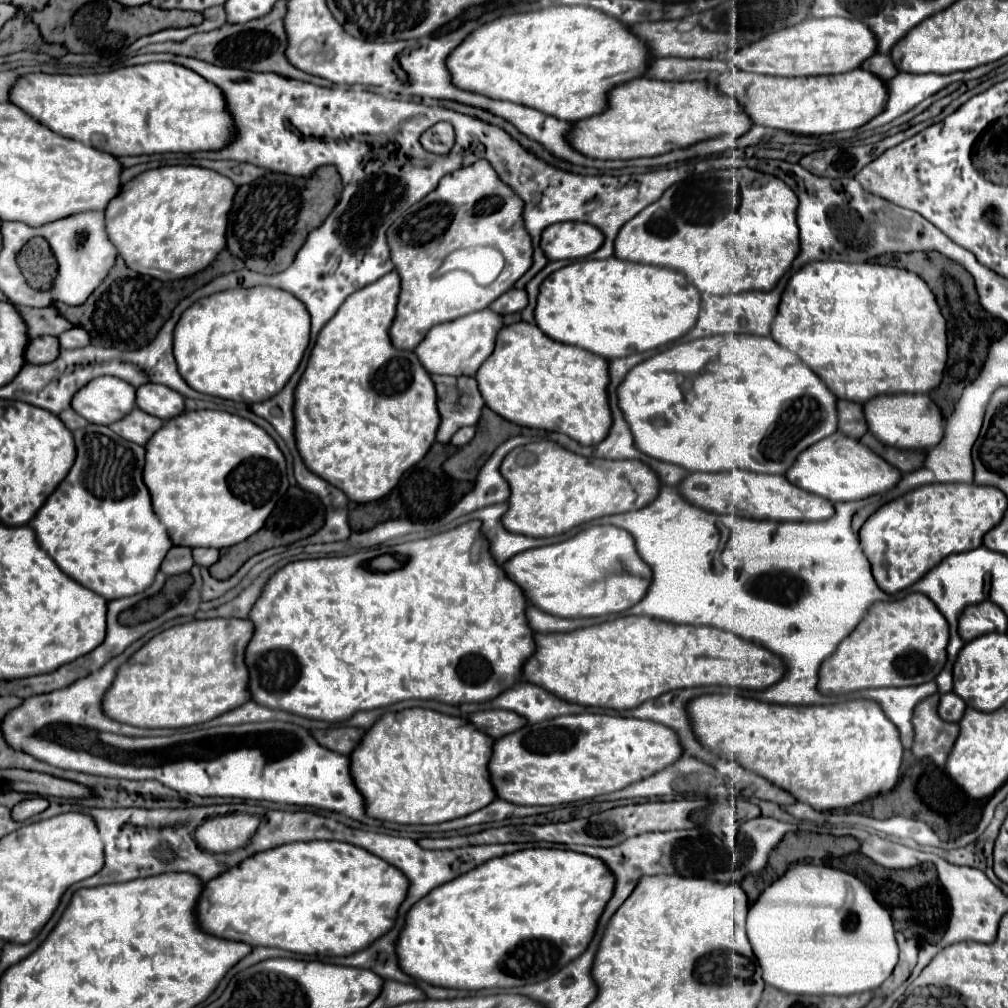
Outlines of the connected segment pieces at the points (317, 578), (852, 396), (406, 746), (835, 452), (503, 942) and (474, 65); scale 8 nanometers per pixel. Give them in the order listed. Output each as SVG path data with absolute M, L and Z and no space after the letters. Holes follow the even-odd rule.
M465 522L453 530L435 534L423 540L411 540L389 548L371 548L365 552L349 554L349 556L335 556L335 558L315 558L315 560L297 560L289 562L281 570L277 570L271 580L267 580L257 604L253 604L249 612L249 620L253 622L253 638L245 648L245 666L249 670L249 694L261 706L291 712L311 720L323 722L343 722L349 720L359 710L373 710L383 708L401 700L421 698L421 700L437 700L445 704L463 704L463 702L481 702L491 700L493 696L501 694L503 688L509 688L519 682L519 670L523 662L533 654L533 630L525 618L527 600L517 584L513 584L501 566L489 554L489 542L481 536L479 542L479 522ZM381 556L393 556L397 568L383 570L377 562Z
M831 260L805 264L799 272L793 274L793 278L789 280L789 284L781 296L779 312L771 324L771 336L779 346L797 354L803 360L803 364L809 366L839 400L851 400L851 402L859 402L859 404L863 404L865 400L871 400L873 396L879 396L879 394L929 392L931 388L935 388L941 382L943 368L947 364L947 326L945 326L945 318L941 316L937 302L933 300L933 292L929 292L929 286L917 274L901 268L893 268L893 266L851 264L851 262L831 262Z
M405 708L401 712L383 714L363 734L363 740L349 754L349 768L357 790L365 798L367 816L397 824L439 824L475 812L497 798L489 788L489 776L485 776L489 744L493 744L493 740L473 728L473 724L467 724L461 716L447 716L425 708Z
M835 432L833 436L821 440L821 444L813 444L813 448L801 452L801 456L797 456L795 464L789 468L785 478L797 488L827 498L829 502L847 502L887 492L897 484L901 472L897 472L885 460L877 458L873 452L869 452L869 448L865 448L857 440L849 440L849 436L841 436L841 432Z
M531 848L487 860L473 872L433 888L413 904L395 940L401 970L431 986L455 990L515 988L541 982L589 946L597 920L611 898L613 882L613 874L601 860L571 850Z
M549 6L535 12L507 14L479 26L453 48L445 64L453 86L459 90L529 106L559 120L573 122L599 114L605 108L607 92L621 82L639 78L649 58L645 44L619 20L587 6Z

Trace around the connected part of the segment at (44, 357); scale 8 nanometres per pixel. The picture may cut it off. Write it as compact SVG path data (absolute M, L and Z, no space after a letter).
M41 336L29 340L25 348L25 362L27 364L47 364L49 360L57 358L59 344L55 336Z

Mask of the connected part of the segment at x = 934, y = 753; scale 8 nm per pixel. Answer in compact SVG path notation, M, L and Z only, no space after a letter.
M939 694L927 696L915 706L911 718L915 732L911 752L915 758L931 758L937 766L943 766L959 734L959 726L941 720L937 716L937 704Z

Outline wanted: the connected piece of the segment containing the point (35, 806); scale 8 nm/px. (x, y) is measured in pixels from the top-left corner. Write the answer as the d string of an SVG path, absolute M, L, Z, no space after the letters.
M31 798L31 800L23 800L13 808L13 820L23 822L39 812L43 812L49 806L49 802L45 798Z

